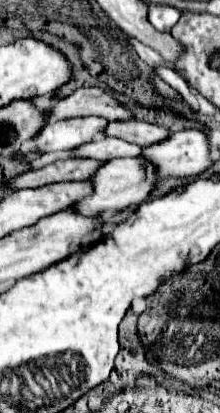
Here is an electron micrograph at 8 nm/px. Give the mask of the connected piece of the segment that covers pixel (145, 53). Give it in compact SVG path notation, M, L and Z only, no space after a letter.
M131 39L131 45L133 45L133 49L137 51L137 55L147 63L147 65L151 65L151 67L161 67L161 65L165 65L165 67L169 67L169 69L174 70L176 73L182 76L180 71L178 71L173 63L165 63L163 59L161 59L161 55L159 53L155 53L153 49L149 49L149 47L145 47L145 45L141 45L139 41L135 41L135 39Z

